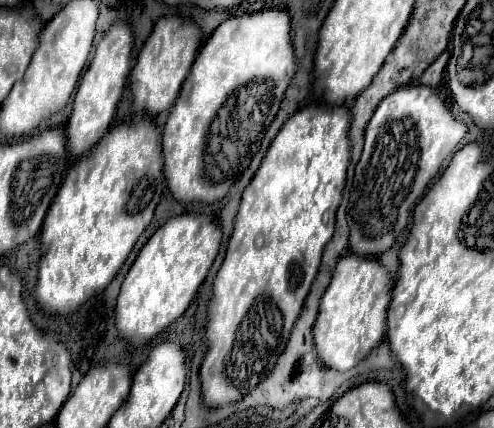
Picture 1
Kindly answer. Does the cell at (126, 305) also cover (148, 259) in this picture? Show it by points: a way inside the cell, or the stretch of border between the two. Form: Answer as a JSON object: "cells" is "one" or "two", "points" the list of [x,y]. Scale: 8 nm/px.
{"cells":"one","points":[[138,283]]}

